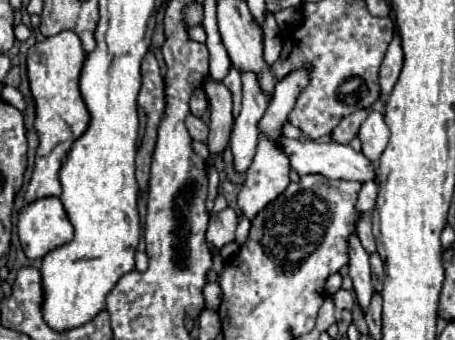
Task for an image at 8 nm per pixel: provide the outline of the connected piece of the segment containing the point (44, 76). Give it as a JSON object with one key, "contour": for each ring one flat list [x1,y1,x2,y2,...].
{"contour":[[62,31,52,35,28,51,28,79,30,91,36,101,36,131,40,137,40,147,36,155,36,167,32,179,28,183,24,201,32,203,42,197,58,197,60,177,58,171,62,167,62,157,72,147,72,143,84,135,88,129,88,107,84,107,84,99,80,95,80,73,86,61,86,53,82,49,80,37,74,31]]}

